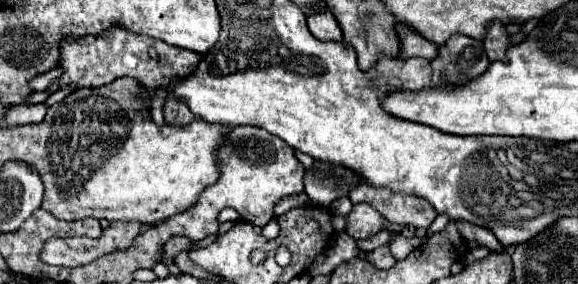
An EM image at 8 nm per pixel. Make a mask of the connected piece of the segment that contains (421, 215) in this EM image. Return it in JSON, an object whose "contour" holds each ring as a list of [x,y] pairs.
{"contour":[[[366,184],[354,186],[348,192],[348,198],[352,204],[370,204],[384,218],[394,218],[396,224],[410,224],[414,228],[430,228],[430,224],[438,216],[436,210],[422,198],[392,194],[384,188],[372,188]]]}

